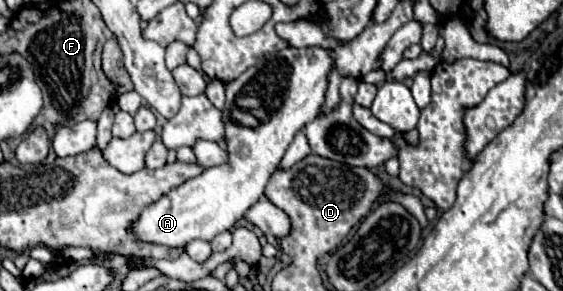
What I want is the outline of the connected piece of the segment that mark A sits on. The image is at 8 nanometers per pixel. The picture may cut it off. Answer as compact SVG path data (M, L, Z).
M285 48L273 56L263 56L241 78L225 84L227 102L223 120L227 124L229 162L205 168L199 176L145 206L129 226L135 238L139 242L185 248L195 238L211 242L219 232L233 228L263 196L267 180L277 170L297 130L317 118L319 106L325 100L331 66L333 58L323 48Z

